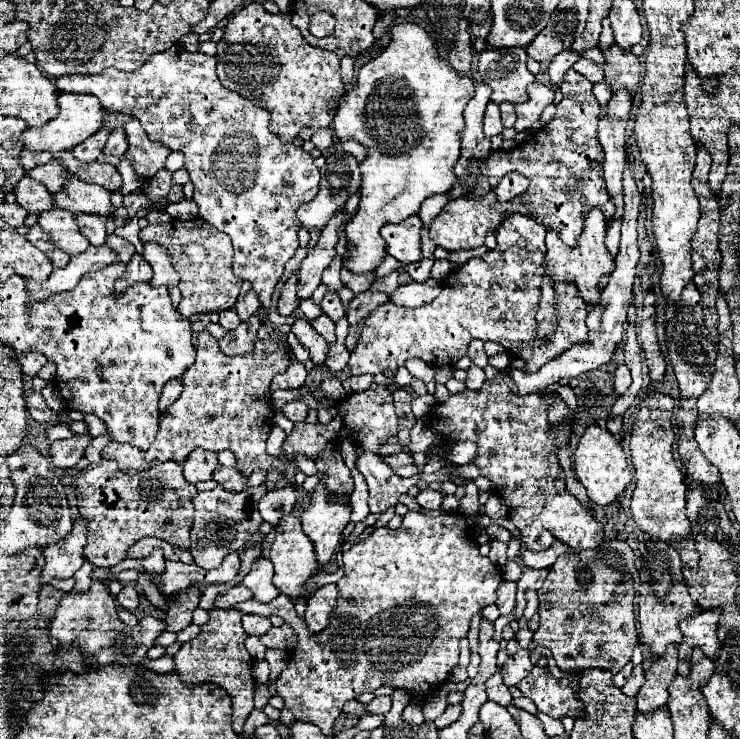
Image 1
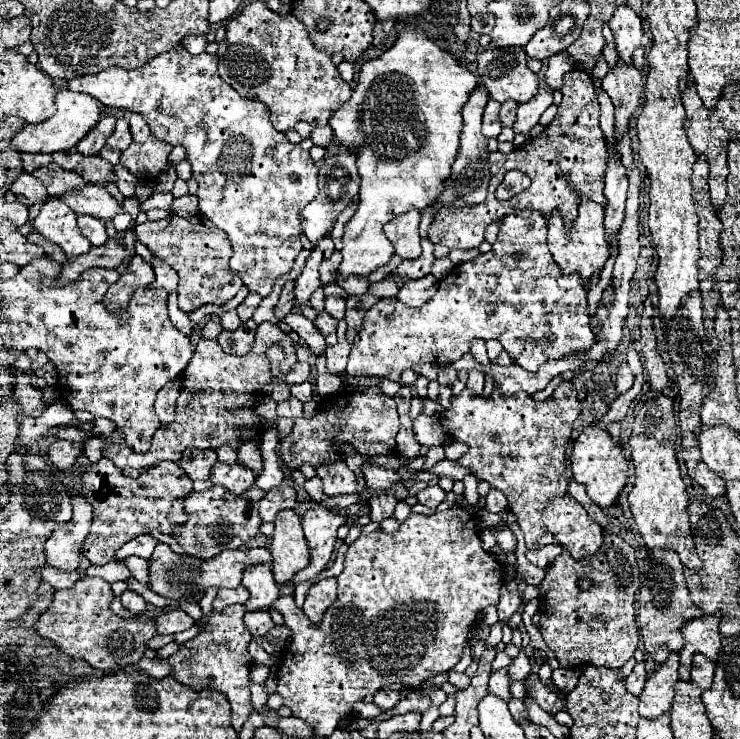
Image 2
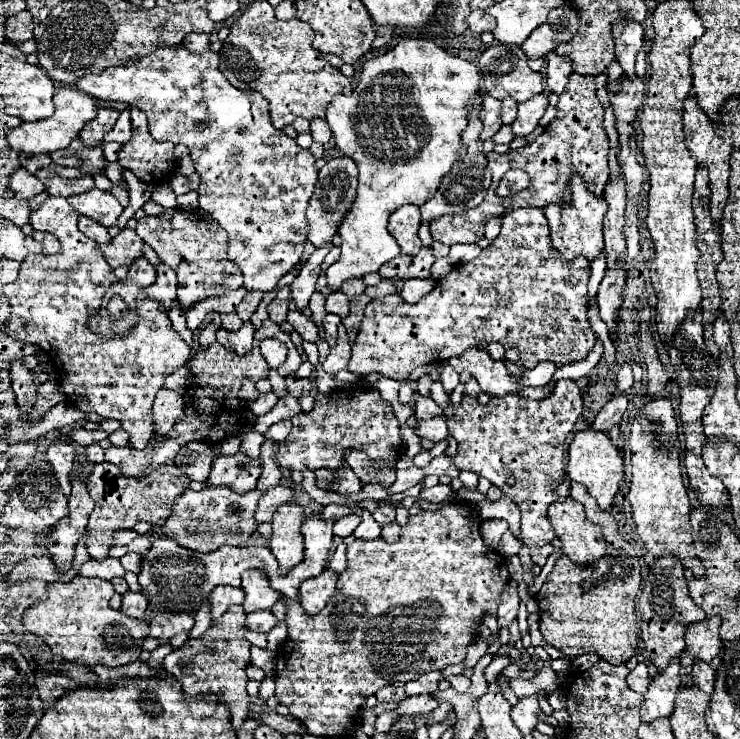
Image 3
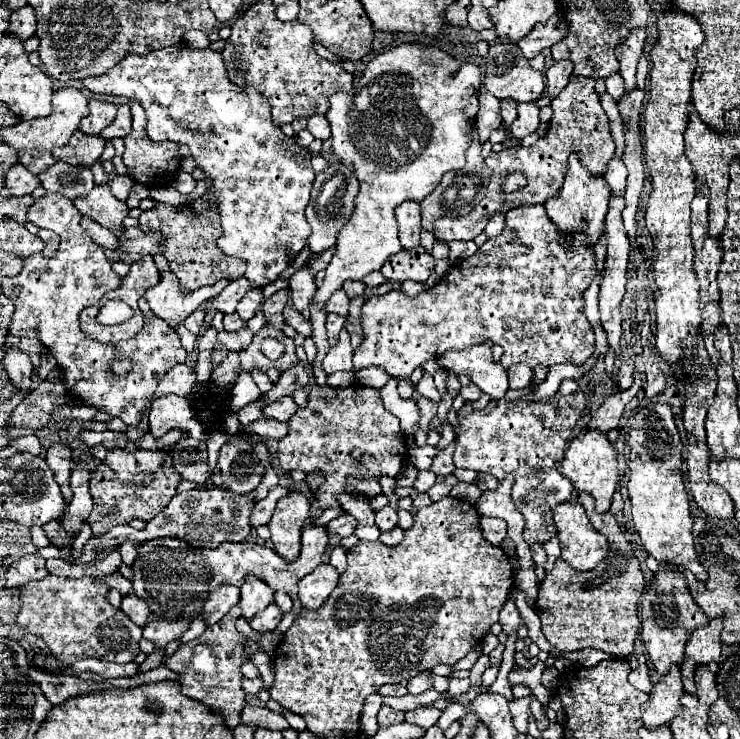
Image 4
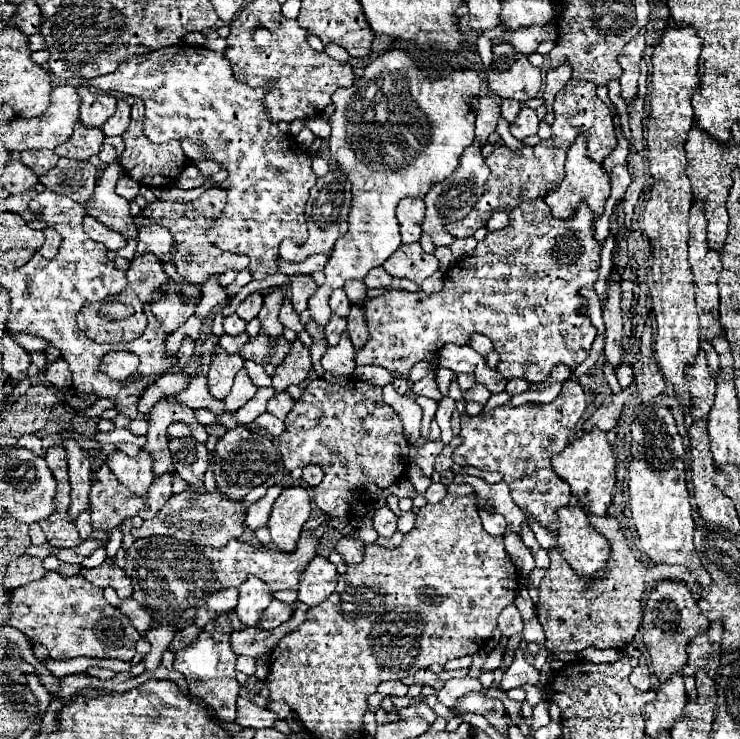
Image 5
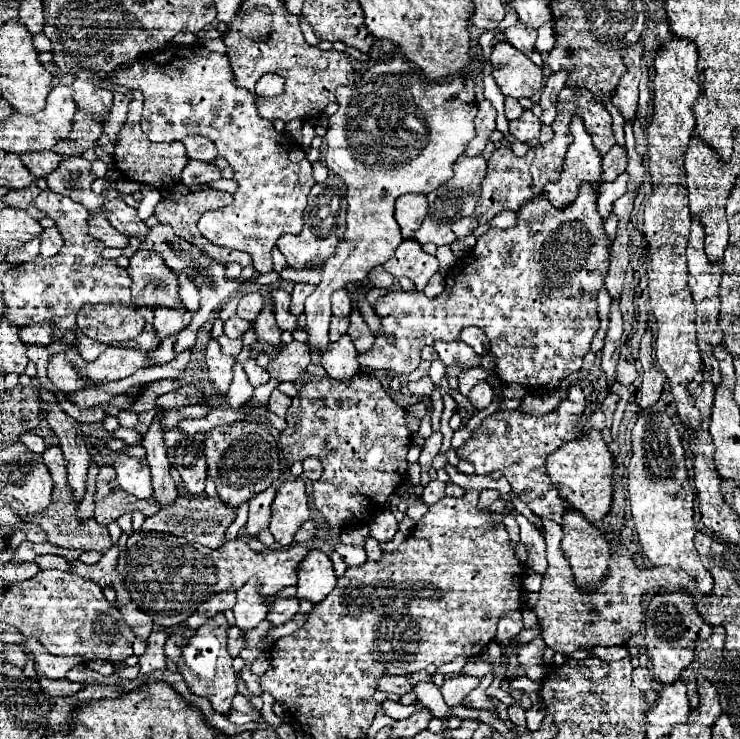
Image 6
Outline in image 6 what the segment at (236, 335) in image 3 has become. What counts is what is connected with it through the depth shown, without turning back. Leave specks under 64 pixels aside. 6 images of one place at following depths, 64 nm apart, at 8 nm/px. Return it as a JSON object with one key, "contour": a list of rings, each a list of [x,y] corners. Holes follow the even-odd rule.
{"contour":[[[220,336],[220,338],[218,338],[218,342],[220,342],[220,346],[222,346],[222,352],[224,352],[224,354],[238,356],[238,354],[240,354],[240,350],[242,350],[242,338],[232,340],[232,338],[228,338],[228,336]]]}

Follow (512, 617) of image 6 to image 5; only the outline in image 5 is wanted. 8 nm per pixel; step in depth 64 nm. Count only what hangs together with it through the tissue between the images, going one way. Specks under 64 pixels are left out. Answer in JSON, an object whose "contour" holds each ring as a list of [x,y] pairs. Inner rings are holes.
{"contour":[[[514,604],[506,606],[502,612],[500,612],[500,618],[498,618],[498,628],[502,630],[504,636],[514,636],[518,634],[522,628],[524,628],[524,622],[522,622],[522,616],[518,612],[518,608]]]}

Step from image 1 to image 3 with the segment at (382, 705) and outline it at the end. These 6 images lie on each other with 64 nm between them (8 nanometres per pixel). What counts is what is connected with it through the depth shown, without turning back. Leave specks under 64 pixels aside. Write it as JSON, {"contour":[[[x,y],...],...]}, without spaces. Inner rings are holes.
{"contour":[[[384,686],[376,692],[376,698],[380,702],[400,702],[406,698],[406,692],[404,688],[398,688],[398,686]]]}

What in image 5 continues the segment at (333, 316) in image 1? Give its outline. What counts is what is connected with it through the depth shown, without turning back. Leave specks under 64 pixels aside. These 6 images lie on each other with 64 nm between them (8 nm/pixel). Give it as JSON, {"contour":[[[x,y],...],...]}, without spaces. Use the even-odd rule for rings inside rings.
{"contour":[[[344,288],[332,292],[332,296],[330,296],[330,308],[332,308],[334,314],[338,314],[338,316],[342,316],[342,318],[348,316],[348,312],[350,312],[350,300],[346,298]]]}

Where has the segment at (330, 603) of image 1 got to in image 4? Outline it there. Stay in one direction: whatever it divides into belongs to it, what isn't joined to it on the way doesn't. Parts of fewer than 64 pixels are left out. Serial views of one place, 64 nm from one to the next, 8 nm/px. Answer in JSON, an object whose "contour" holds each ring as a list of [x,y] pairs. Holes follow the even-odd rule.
{"contour":[[[320,564],[320,568],[316,568],[316,572],[304,576],[304,580],[300,580],[300,602],[304,608],[308,610],[318,610],[326,598],[330,596],[330,592],[336,588],[340,574],[336,572],[334,566],[330,564]]]}

